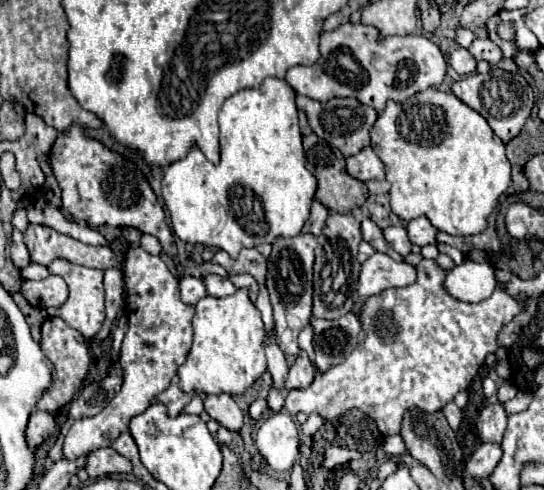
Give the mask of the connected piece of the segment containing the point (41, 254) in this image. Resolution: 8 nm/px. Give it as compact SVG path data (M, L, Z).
M28 225L24 231L24 243L28 247L30 261L38 265L50 265L54 259L66 259L70 263L102 271L118 265L110 247L92 247L44 225Z

